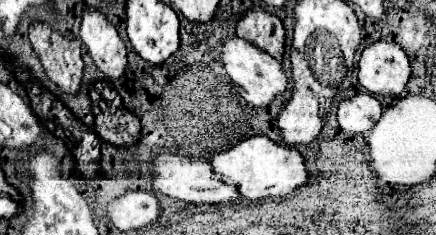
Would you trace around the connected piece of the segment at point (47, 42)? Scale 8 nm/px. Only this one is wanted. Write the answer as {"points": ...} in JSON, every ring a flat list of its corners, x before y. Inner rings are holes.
{"points":[[44,24,30,28,30,42,40,58,48,78,66,94,76,96,82,86,84,62,80,56,80,40,64,38]]}

